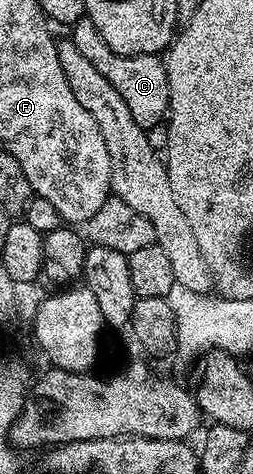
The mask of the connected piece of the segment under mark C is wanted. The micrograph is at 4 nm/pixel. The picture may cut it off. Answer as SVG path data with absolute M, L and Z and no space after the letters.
M85 16L73 23L72 30L74 30L72 40L76 48L80 48L82 55L90 63L96 64L100 76L104 76L104 80L108 80L108 84L112 84L112 88L120 92L124 104L128 104L128 112L132 112L132 120L136 120L136 124L140 124L140 128L145 131L154 126L163 125L170 109L168 72L165 61L156 54L112 52L112 48L108 48L108 44L104 44L104 40L96 32L96 24L92 24L92 20Z

